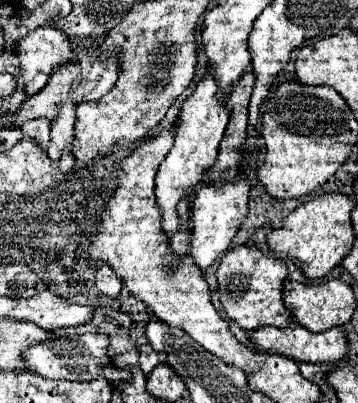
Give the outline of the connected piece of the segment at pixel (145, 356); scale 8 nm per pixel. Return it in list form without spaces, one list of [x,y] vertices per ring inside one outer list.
[[[143,345],[141,347],[141,357],[139,357],[139,367],[145,373],[145,377],[149,377],[149,373],[157,367],[163,365],[167,361],[167,357],[163,357],[163,353],[157,353],[151,345]]]

